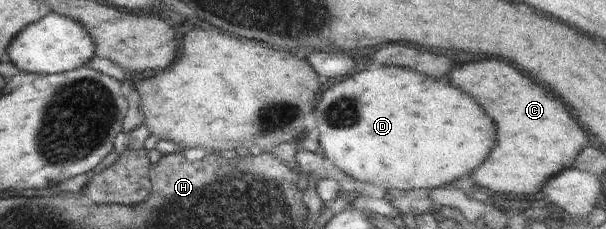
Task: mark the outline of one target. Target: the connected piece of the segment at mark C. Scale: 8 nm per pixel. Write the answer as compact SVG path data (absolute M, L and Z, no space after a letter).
M483 58L475 62L467 62L463 66L457 66L451 72L453 86L461 88L469 96L473 96L485 112L495 122L495 146L491 148L491 156L470 173L469 178L480 190L492 190L511 194L535 194L541 191L545 184L553 176L563 170L572 167L575 156L587 147L587 136L577 124L577 120L563 108L563 100L557 100L549 88L535 82L531 76L523 74L513 64L499 60L499 58Z

